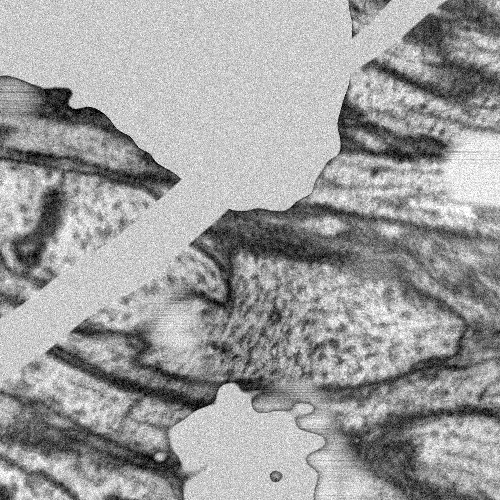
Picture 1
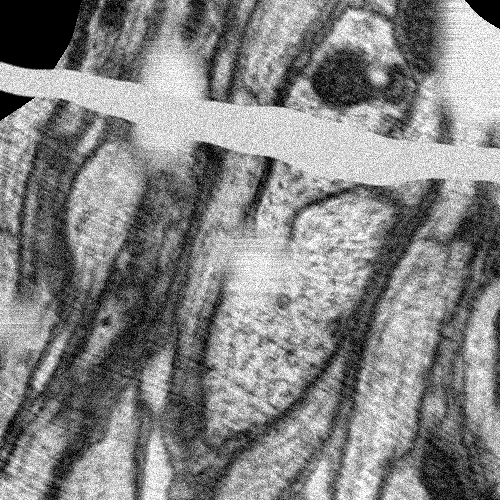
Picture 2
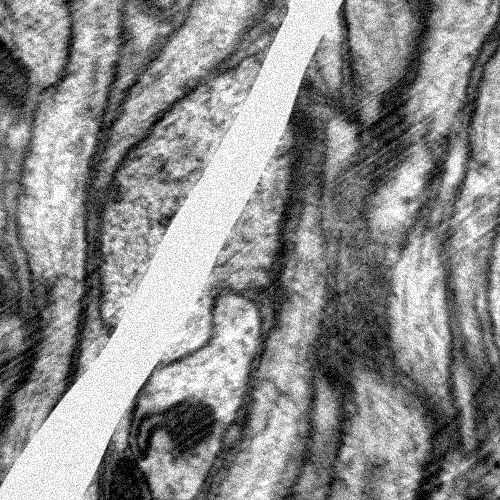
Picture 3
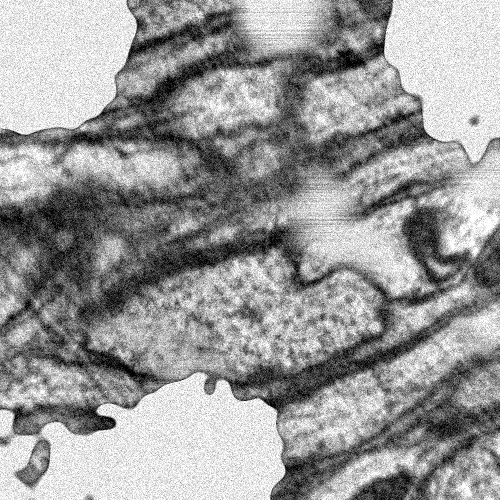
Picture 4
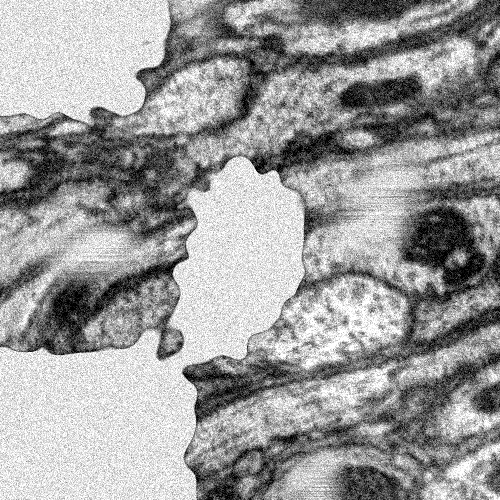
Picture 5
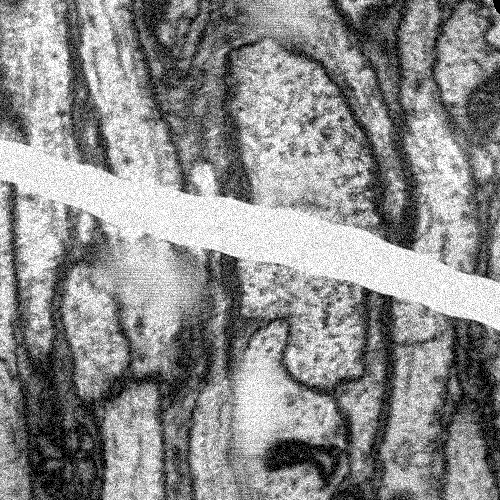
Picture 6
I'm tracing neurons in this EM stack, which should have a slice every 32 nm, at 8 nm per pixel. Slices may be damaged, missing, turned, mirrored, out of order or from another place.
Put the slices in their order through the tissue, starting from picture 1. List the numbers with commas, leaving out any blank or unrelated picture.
1, 6, 4, 3, 2, 5

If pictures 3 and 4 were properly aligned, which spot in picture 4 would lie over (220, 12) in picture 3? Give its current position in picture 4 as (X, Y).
(71, 392)

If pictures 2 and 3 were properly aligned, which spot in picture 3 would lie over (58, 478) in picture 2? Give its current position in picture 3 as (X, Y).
(419, 59)

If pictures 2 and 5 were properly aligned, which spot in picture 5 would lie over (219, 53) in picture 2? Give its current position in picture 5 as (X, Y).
(364, 131)

